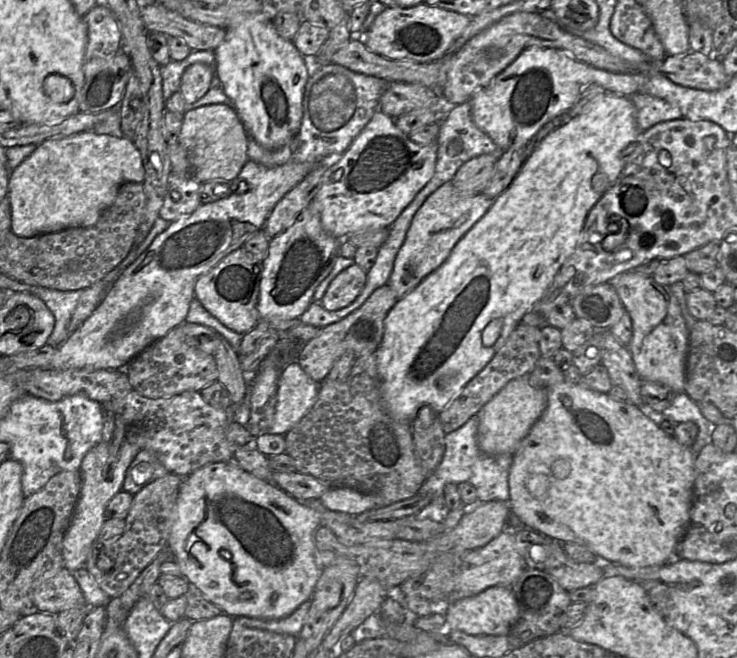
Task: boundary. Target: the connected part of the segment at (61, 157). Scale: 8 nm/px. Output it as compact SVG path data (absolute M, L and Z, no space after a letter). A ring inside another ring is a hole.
M85 131L46 140L9 172L11 230L19 237L28 238L69 228L92 227L114 202L122 184L142 183L144 177L140 152L124 136Z

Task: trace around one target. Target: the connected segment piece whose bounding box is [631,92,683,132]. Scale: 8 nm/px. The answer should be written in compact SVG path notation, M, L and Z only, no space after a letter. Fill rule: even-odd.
M636 93L632 95L631 100L635 106L636 122L641 132L660 122L683 118L679 108L649 93Z

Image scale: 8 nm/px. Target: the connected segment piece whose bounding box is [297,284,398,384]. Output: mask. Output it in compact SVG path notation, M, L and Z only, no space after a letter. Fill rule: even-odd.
M388 284L377 288L359 308L340 321L320 329L318 335L304 345L297 359L300 367L319 384L345 352L351 351L355 355L376 352L383 338L384 319L397 300Z

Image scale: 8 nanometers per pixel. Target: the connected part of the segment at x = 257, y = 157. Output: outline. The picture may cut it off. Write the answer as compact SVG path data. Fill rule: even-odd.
M333 62L311 65L309 67L309 78L304 89L303 117L298 132L289 143L275 150L262 147L252 137L248 136L248 160L266 167L276 167L290 162L322 161L323 163L324 159L330 156L341 156L372 119L374 113L378 109L380 110L380 98L389 84L390 82L382 78L358 73Z

